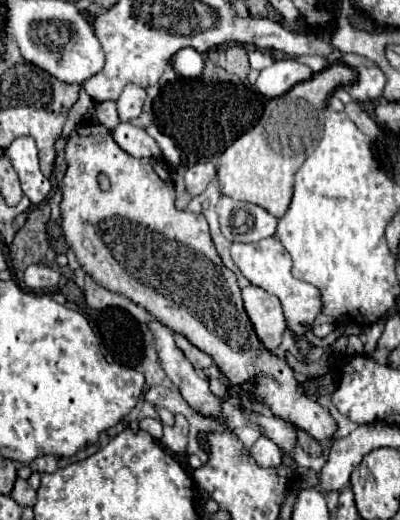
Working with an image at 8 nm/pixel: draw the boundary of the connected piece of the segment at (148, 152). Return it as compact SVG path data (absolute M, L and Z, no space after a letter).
M123 122L113 130L113 138L127 154L135 158L155 158L155 160L161 158L157 142L139 126Z

